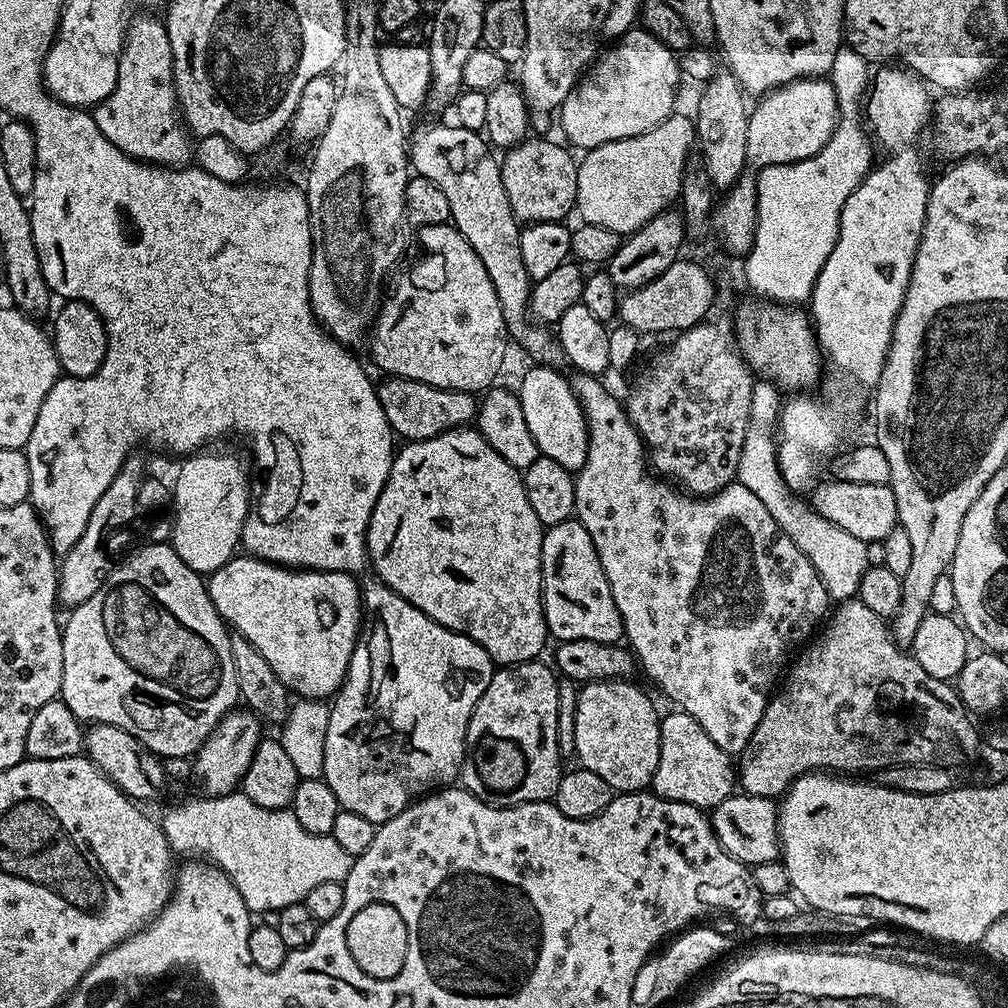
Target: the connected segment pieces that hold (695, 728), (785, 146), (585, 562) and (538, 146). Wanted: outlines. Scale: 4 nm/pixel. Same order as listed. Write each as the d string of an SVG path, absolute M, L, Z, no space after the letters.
M672 710L660 721L658 770L650 788L664 800L686 802L695 808L711 810L737 791L738 772L733 757L714 746L710 734L702 730L697 720L682 710Z
M828 78L791 80L759 97L757 108L748 113L746 158L753 169L768 168L771 164L796 164L810 158L826 146L836 129L840 107Z
M573 518L551 525L542 538L542 574L544 575L544 617L549 633L557 641L589 640L603 644L620 644L624 640L624 623L618 606L614 606L614 594L610 594L610 582L598 562L594 542L590 534Z
M525 138L521 144L516 144L510 149L507 149L503 153L502 159L499 161L500 173L502 174L502 186L506 190L506 198L510 202L510 210L512 211L512 215L516 217L517 221L523 222L525 225L529 224L537 224L538 222L564 222L569 218L568 215L573 215L574 209L576 207L576 195L578 194L578 170L576 169L578 160L577 157L572 157L573 153L569 151L567 147L563 143L555 144L552 140L544 140L548 138L536 138L540 140L532 140L533 138Z

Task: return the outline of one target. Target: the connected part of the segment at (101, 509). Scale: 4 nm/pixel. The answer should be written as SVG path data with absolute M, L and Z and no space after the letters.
M133 454L125 460L118 470L114 482L106 486L106 494L94 502L94 510L90 510L90 522L86 522L86 530L82 538L70 549L63 553L58 564L58 600L65 609L71 610L86 602L86 598L94 598L104 584L104 577L110 571L108 556L104 553L104 535L115 528L124 528L138 513L138 490L145 480L144 460L140 454Z

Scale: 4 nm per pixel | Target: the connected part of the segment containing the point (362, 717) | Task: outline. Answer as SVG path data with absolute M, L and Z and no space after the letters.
M379 578L363 581L362 584L362 631L360 637L356 639L354 654L350 658L348 676L344 679L344 685L334 697L334 703L330 707L330 726L326 730L326 746L324 747L324 774L325 780L334 790L334 798L338 798L341 809L354 814L362 814L362 818L370 818L374 825L384 824L390 818L402 814L402 810L407 808L413 800L451 785L460 775L460 768L464 764L464 751L468 743L466 734L470 726L470 714L474 714L474 706L478 698L490 686L490 678L494 671L494 661L474 642L470 637L458 634L438 622L434 622L422 610L415 608L406 598L394 594L390 586L386 586Z

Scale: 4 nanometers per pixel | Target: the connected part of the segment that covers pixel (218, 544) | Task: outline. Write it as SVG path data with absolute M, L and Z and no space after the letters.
M204 450L199 454L192 454L187 457L188 460L180 468L180 473L176 476L176 488L174 484L174 508L176 504L176 512L174 511L174 519L172 522L172 539L170 541L172 549L178 554L178 558L182 558L182 562L186 562L186 566L190 566L190 570L201 574L211 574L217 572L227 560L237 555L238 549L241 547L240 535L244 529L244 523L248 517L250 507L250 492L248 496L248 476L244 473L244 464L236 456L231 456L228 452L208 452L212 450Z

